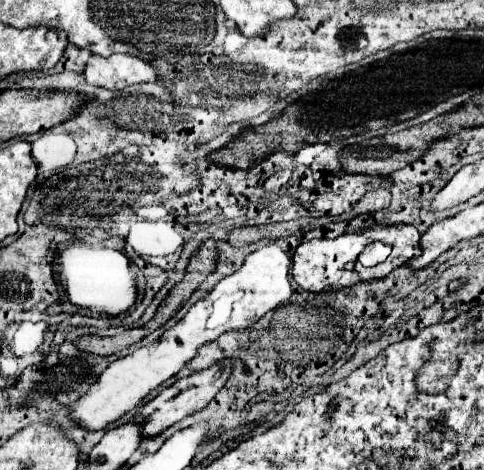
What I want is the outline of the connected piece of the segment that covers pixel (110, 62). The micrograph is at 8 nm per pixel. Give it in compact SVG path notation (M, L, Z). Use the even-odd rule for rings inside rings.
M115 53L111 57L99 57L93 55L85 69L85 79L91 85L99 85L105 89L121 91L129 85L157 81L159 73L155 67L139 57L129 57Z

